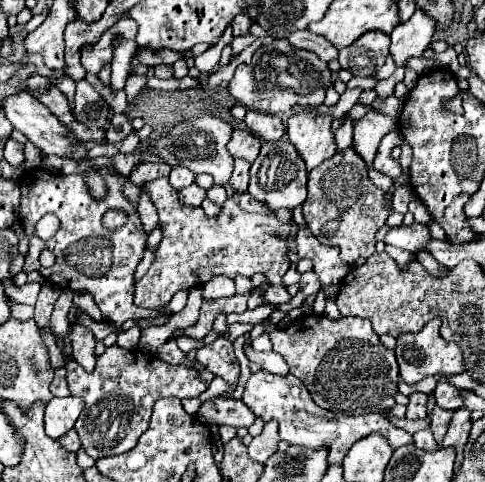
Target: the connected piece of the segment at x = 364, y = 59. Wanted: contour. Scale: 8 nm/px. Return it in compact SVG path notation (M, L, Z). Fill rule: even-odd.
M369 31L353 43L353 47L345 47L339 51L341 69L353 73L353 77L373 77L385 63L389 55L389 37L381 35L381 31Z

